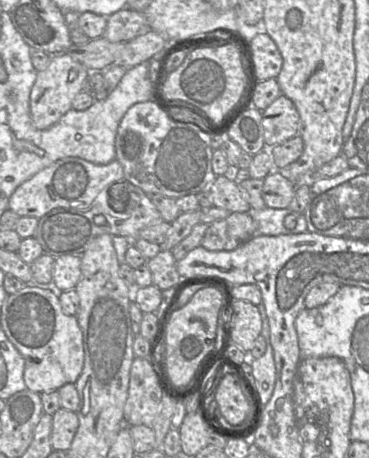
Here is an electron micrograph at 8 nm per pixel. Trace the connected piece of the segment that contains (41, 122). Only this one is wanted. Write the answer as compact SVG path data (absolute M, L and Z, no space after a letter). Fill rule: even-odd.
M69 54L52 55L48 67L37 72L36 80L30 93L30 114L34 127L38 130L46 130L68 112L72 108L74 98L82 92L82 85L89 74L90 71ZM71 70L78 72L73 81L69 80Z

